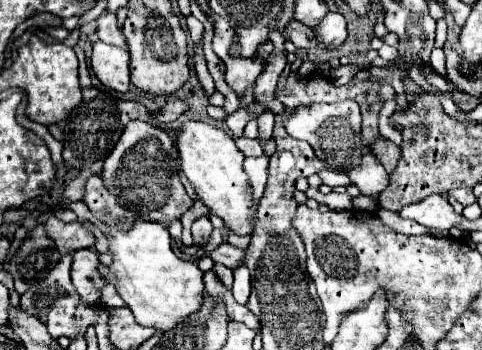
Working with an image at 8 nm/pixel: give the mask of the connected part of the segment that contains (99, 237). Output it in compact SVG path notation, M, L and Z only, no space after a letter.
M84 221L83 225L84 227L90 229L90 231L94 233L96 237L96 243L94 245L95 249L100 253L107 253L108 250L110 252L108 241L106 237L103 235L103 233L89 221Z

